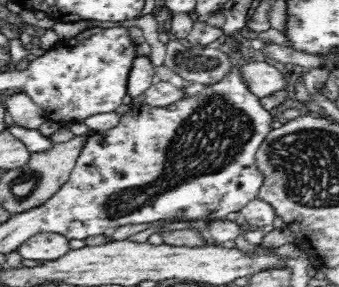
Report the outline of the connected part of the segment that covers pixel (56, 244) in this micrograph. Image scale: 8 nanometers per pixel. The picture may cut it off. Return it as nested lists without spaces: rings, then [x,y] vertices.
[[[39,233],[23,242],[16,251],[25,263],[36,263],[39,260],[57,260],[69,249],[68,238],[65,236],[55,233]]]

